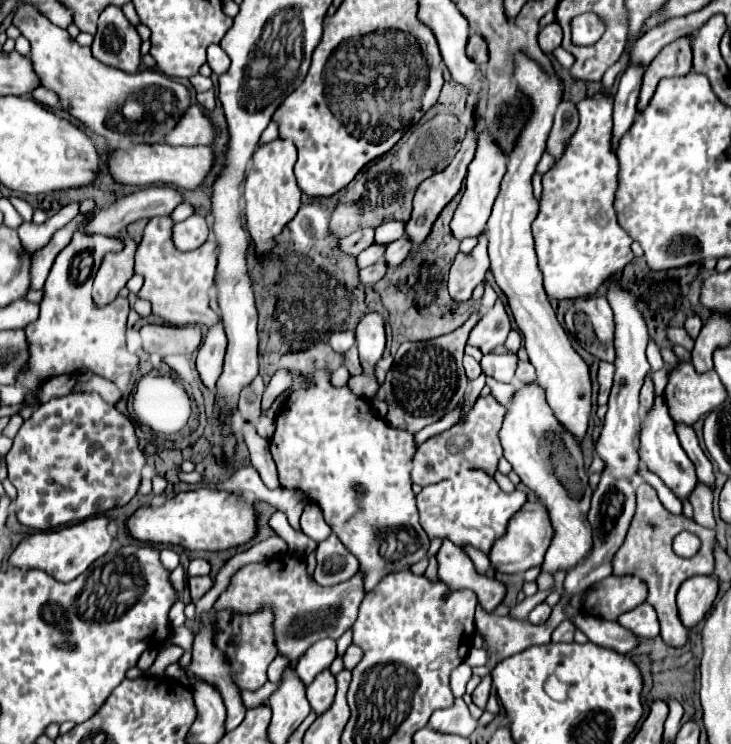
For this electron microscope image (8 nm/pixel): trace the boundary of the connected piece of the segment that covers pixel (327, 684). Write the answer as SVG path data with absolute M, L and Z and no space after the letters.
M330 670L320 672L320 676L316 676L316 680L308 686L308 702L316 712L316 716L324 714L332 706L334 694L336 694L334 676L330 674Z

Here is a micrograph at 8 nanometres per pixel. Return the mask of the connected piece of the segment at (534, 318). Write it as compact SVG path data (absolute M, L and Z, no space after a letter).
M516 52L514 56L514 80L532 102L532 116L528 116L528 124L524 124L522 134L516 138L516 146L508 154L508 166L500 184L500 196L496 198L492 216L486 226L490 240L490 272L498 288L508 298L510 312L514 316L518 332L524 338L528 358L536 368L538 384L546 392L548 406L552 408L556 420L564 424L566 432L582 442L590 420L590 374L586 362L572 348L568 334L560 326L556 312L550 306L548 296L542 288L542 272L538 270L538 258L532 238L532 220L536 220L538 216L538 200L532 192L532 176L536 172L536 164L540 162L542 152L546 150L546 138L552 128L556 108L562 102L564 84L556 70L552 70L552 74L544 72L544 68L540 68L540 64L536 64L536 60L532 60L524 52Z

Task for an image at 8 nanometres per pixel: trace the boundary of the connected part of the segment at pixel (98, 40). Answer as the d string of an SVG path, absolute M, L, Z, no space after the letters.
M108 6L98 20L92 54L102 64L136 72L140 66L140 36L118 6Z

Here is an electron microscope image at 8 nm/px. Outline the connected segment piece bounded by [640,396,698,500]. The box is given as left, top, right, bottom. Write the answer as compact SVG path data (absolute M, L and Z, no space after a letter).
M662 396L656 398L654 402L654 408L646 414L646 420L644 420L644 426L640 430L640 458L646 462L648 470L652 474L656 474L674 494L676 498L680 500L688 500L688 496L692 494L692 490L696 488L698 484L698 478L696 478L696 472L692 468L692 462L690 458L686 456L686 452L680 448L680 440L676 436L676 430L674 430L674 422L668 414L668 408L662 400Z

